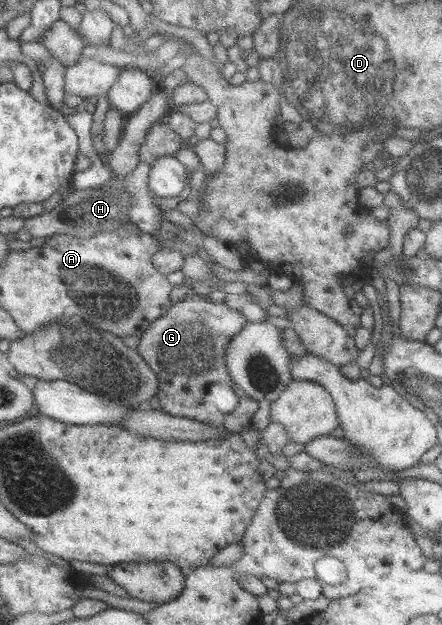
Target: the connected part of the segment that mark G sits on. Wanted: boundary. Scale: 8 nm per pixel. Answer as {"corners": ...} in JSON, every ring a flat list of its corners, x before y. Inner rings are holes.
{"corners":[[192,293,186,301,180,302,166,316,160,317,140,338,137,349,143,359,156,371,161,379,161,410,177,415,207,422,215,427,224,427,231,432,240,432,250,425,251,417,257,412,259,403,247,396,245,390,231,377,226,364,226,351,231,341,243,331,247,319,239,310,221,302,207,301,207,295],[212,383,230,385,239,395,240,403,236,411,227,415,208,414,205,407,205,391]]}

